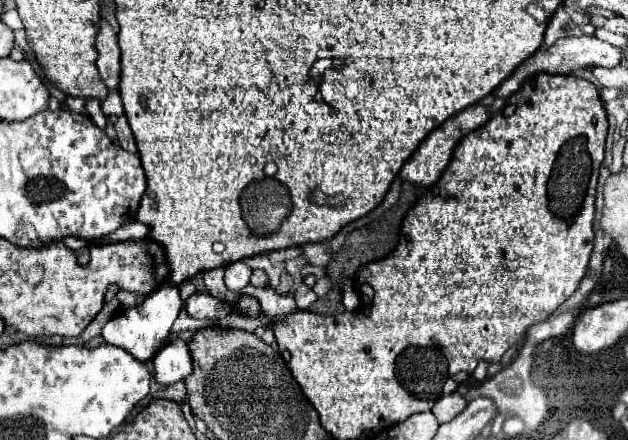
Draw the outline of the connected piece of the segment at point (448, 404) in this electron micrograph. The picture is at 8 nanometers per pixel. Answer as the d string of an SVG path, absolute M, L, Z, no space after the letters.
M452 392L448 396L442 396L436 400L432 414L438 418L438 422L450 422L454 416L458 416L458 412L462 412L462 408L466 408L466 400L464 396L460 396L458 392Z

